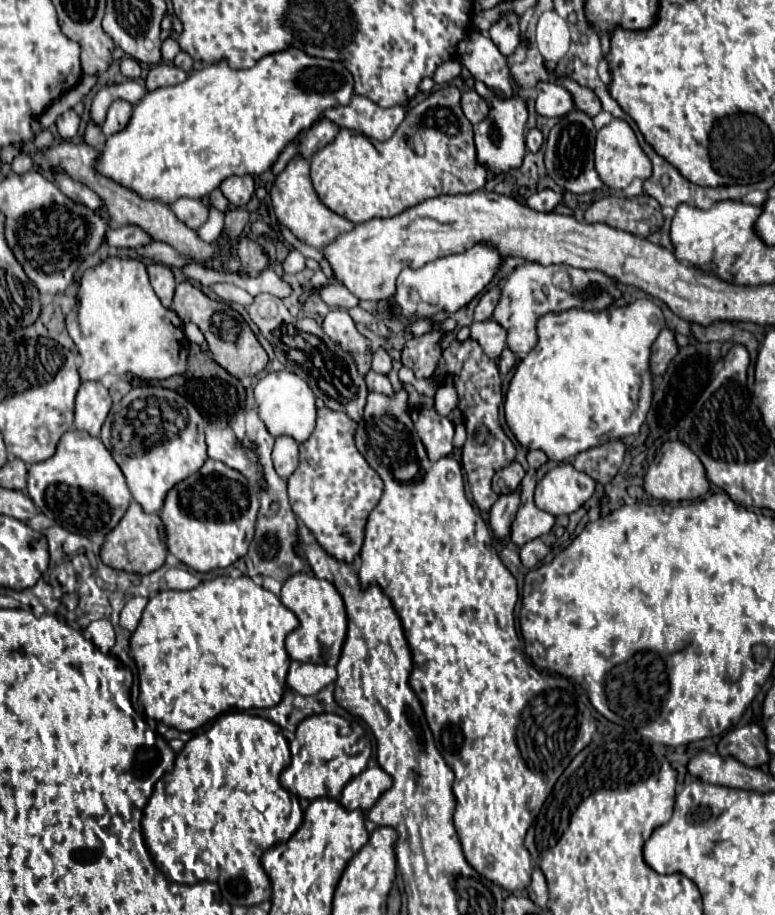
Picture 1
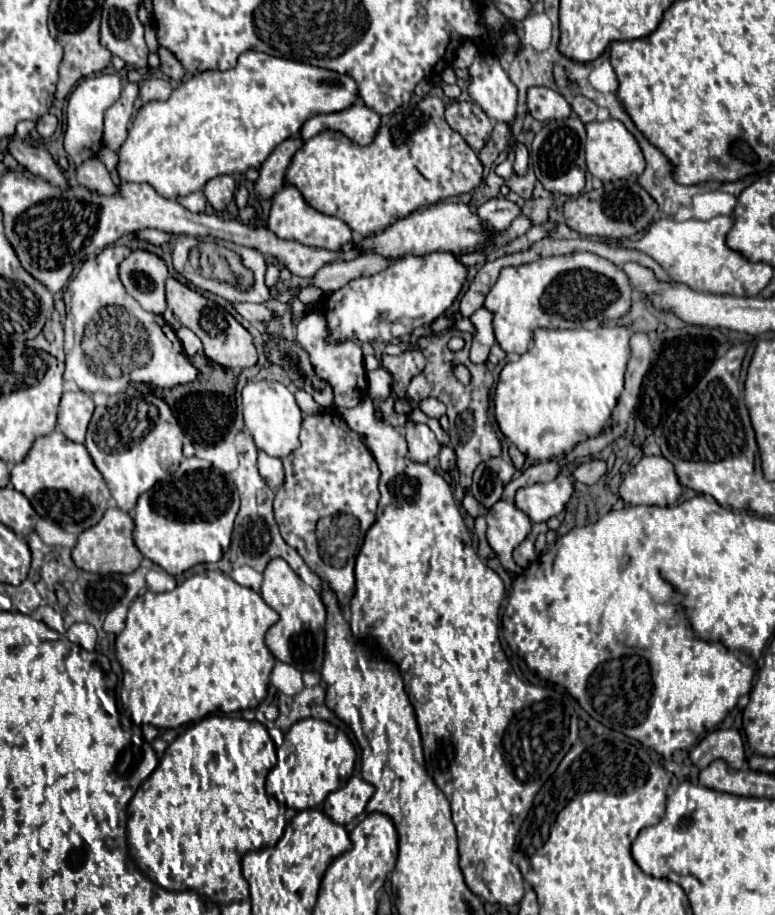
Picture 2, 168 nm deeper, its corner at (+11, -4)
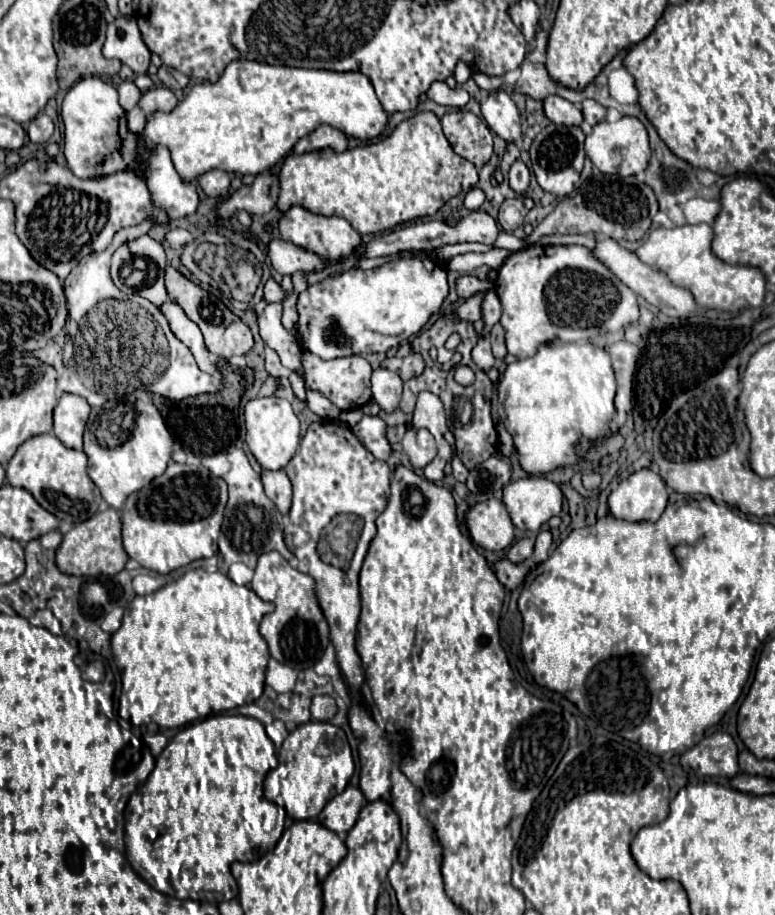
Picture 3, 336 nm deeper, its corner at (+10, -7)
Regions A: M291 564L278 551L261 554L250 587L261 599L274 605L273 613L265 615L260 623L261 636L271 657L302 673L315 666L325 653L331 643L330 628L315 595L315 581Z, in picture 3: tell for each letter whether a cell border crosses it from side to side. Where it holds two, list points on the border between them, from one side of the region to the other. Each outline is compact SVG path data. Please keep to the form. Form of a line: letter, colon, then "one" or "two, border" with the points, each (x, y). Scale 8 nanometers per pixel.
A: one

